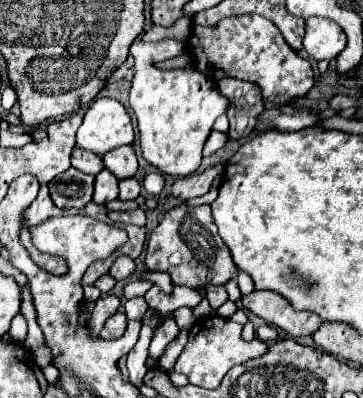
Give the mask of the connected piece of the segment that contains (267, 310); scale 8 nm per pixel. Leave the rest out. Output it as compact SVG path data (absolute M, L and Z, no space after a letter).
M252 291L250 295L242 297L242 303L268 325L284 329L292 337L310 337L322 325L318 315L308 311L294 311L292 305L274 291Z

